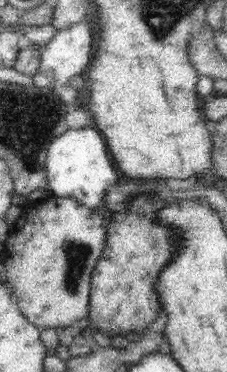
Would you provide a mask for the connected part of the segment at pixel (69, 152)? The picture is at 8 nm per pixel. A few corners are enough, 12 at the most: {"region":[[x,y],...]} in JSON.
{"region":[[69,128],[48,148],[47,188],[93,210],[118,174],[100,134]]}

